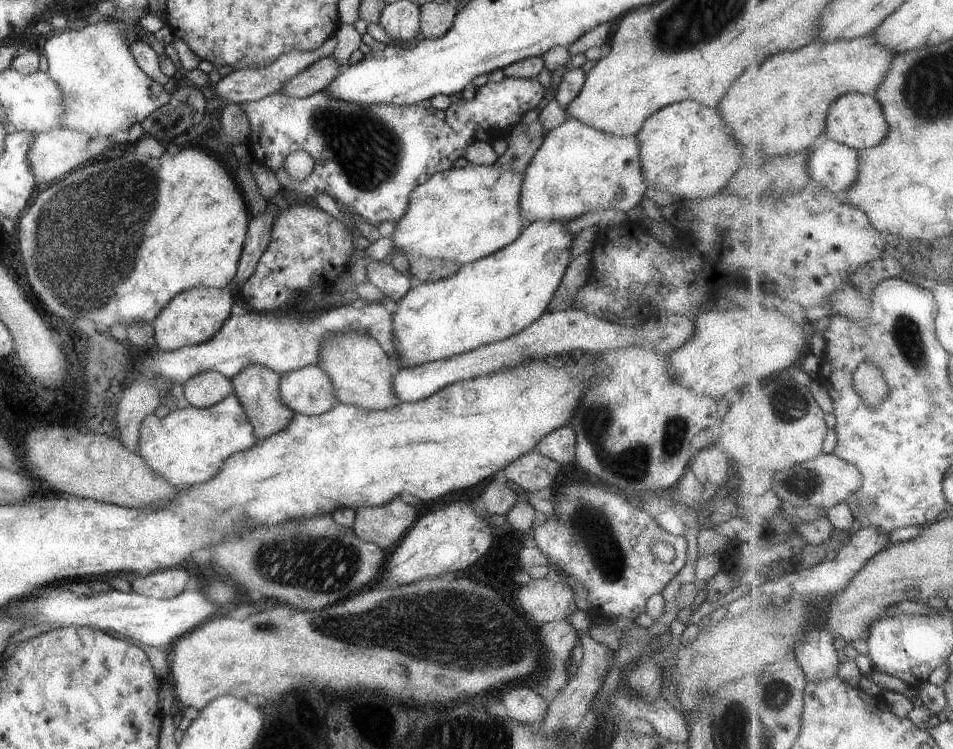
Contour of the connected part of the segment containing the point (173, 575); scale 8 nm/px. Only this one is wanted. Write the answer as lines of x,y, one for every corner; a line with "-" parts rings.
166,568
148,574
135,576
130,583
132,591
138,595
167,599
179,594
190,584
189,574
183,568

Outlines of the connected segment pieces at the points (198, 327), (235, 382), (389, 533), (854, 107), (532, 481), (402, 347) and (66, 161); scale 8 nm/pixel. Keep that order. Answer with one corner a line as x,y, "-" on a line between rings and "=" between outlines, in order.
193,287
178,292
163,305
151,322
156,348
159,351
172,351
209,340
223,321
239,309
239,302
224,288
=
251,363
246,364
230,378
232,392
243,407
244,415
247,417
247,422
251,425
251,428
253,428
253,436
257,441
263,440
271,433
282,429
295,414
280,402
278,393
279,377
278,372
273,372
266,366
=
395,496
378,507
358,508
351,527
357,538
389,552
416,519
415,508
=
849,93
840,96
831,104
825,137
860,151
861,149
881,144
886,139
889,131
890,128
886,117
882,113
880,103
876,100
875,96
863,93
=
531,450
505,466
500,476
511,480
525,492
533,492
548,486
553,487
553,480
559,470
560,465
556,462
=
538,220
524,226
509,244
499,250
460,265
450,276
433,282
419,283
409,289
397,302
397,309
390,316
392,348
391,364
420,365
446,359
459,353
494,343
527,328
546,310
555,288
560,284
563,271
568,265
568,247
572,240
560,221
=
57,128
49,132
35,133
28,163
36,184
45,184
57,176
77,168
91,154
87,152
89,135
75,129

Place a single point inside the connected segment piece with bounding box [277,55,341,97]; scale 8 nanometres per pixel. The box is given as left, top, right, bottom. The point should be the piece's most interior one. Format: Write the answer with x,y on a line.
316,77

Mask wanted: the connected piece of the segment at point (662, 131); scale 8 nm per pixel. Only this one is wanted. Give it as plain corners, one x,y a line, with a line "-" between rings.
685,100
656,110
648,116
636,132
639,166
646,187
653,186
680,198
682,202
704,199
721,190
729,177
740,169
742,155
736,142
728,134
728,128
719,120
718,112
695,101

